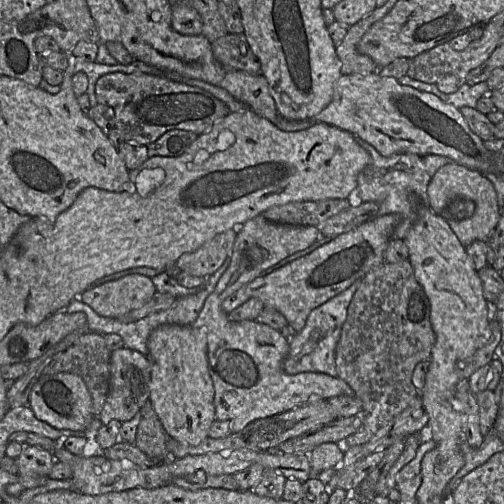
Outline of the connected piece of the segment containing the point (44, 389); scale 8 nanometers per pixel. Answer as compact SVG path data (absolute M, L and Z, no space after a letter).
M60 372L40 377L30 392L28 405L37 419L57 429L68 429L80 434L87 432L95 418L91 394L84 380L74 373Z

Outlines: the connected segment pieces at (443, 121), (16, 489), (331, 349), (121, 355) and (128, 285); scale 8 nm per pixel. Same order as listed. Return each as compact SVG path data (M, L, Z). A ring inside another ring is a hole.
M378 72L367 75L342 74L335 82L333 100L317 115L306 120L326 123L348 131L357 139L362 139L372 145L383 156L398 153L436 154L448 157L457 164L482 173L497 172L493 153L484 146L484 141L470 129L460 109L442 101L432 93L402 85L396 78L384 77Z
M27 446L15 460L18 480L6 487L11 496L42 485L56 462L53 453L36 446Z
M357 279L346 290L310 312L304 328L290 339L289 353L283 362L283 370L287 374L318 372L337 377L335 349L340 339L342 326L347 318L348 306L361 280Z
M129 348L113 350L110 357L110 384L107 399L99 415L103 425L111 420L129 421L149 400L149 361L147 356Z
M131 273L118 279L97 284L84 291L78 298L101 317L122 319L130 311L147 303L156 292L149 277Z

